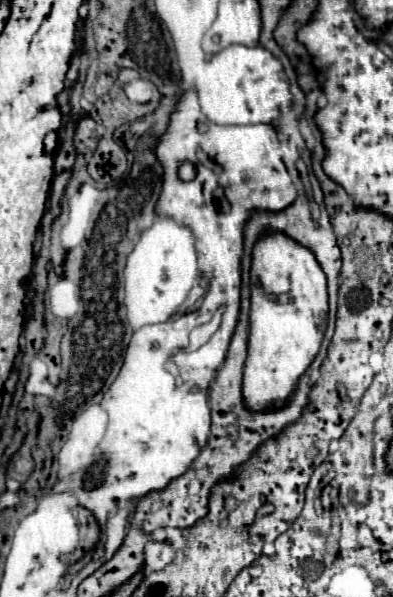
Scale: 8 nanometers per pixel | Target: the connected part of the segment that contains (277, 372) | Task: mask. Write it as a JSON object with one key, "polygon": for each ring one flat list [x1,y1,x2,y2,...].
{"polygon":[[281,234,257,242,251,264,249,354,243,374,243,404,247,410,271,412,289,404,299,378,321,348,327,310,327,280,309,250,281,238]]}

